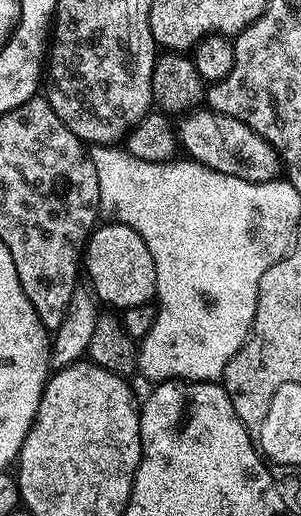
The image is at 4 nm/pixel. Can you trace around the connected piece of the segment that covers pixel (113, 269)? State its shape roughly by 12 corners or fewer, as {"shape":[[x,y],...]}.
{"shape":[[108,220],[82,266],[93,294],[123,312],[155,299],[146,240]]}

